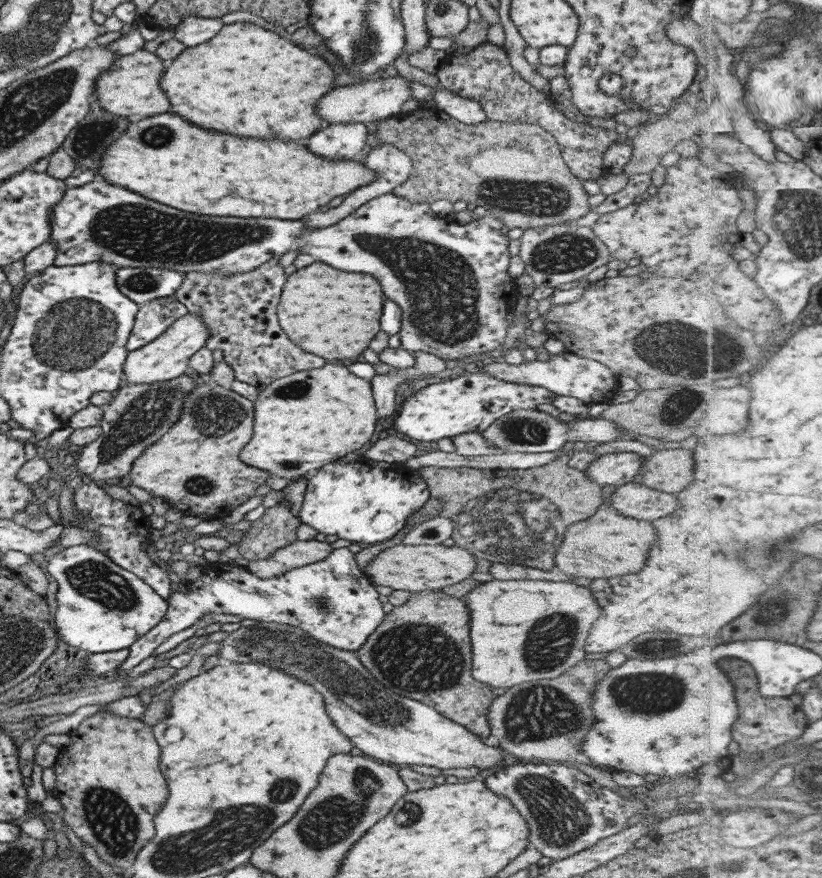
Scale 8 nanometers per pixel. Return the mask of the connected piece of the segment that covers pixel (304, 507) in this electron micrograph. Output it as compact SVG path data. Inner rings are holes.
M362 457L358 461L354 461L353 463L336 463L336 461L332 461L315 470L312 478L307 481L305 497L303 503L301 504L301 512L299 516L302 523L311 526L311 528L314 528L318 533L325 535L336 535L338 538L350 540L352 543L360 545L363 542L371 546L375 545L376 543L387 541L388 539L395 540L396 534L398 534L405 524L407 524L408 518L410 518L410 516L412 516L417 510L420 510L426 503L429 502L429 496L430 489L427 487L425 480L420 476L420 473L401 464L378 463L368 460L368 458L365 457Z

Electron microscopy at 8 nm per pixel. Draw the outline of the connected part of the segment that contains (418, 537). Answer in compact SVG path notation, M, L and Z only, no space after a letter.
M436 516L424 521L418 528L402 535L400 541L403 545L437 545L448 540L454 532L453 522L449 518Z

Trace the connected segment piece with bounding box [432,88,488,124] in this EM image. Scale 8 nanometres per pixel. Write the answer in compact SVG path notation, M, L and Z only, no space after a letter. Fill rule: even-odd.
M433 88L432 92L436 107L464 124L478 124L488 119L483 106L474 99L462 98L441 88Z

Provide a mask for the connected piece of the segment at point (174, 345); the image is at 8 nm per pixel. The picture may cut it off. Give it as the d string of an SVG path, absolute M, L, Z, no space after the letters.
M187 313L176 320L166 332L162 333L156 340L145 344L142 348L128 351L123 373L126 384L151 384L178 378L186 372L189 367L190 357L202 347L208 340L208 332L204 325L204 317L198 317L193 313Z

